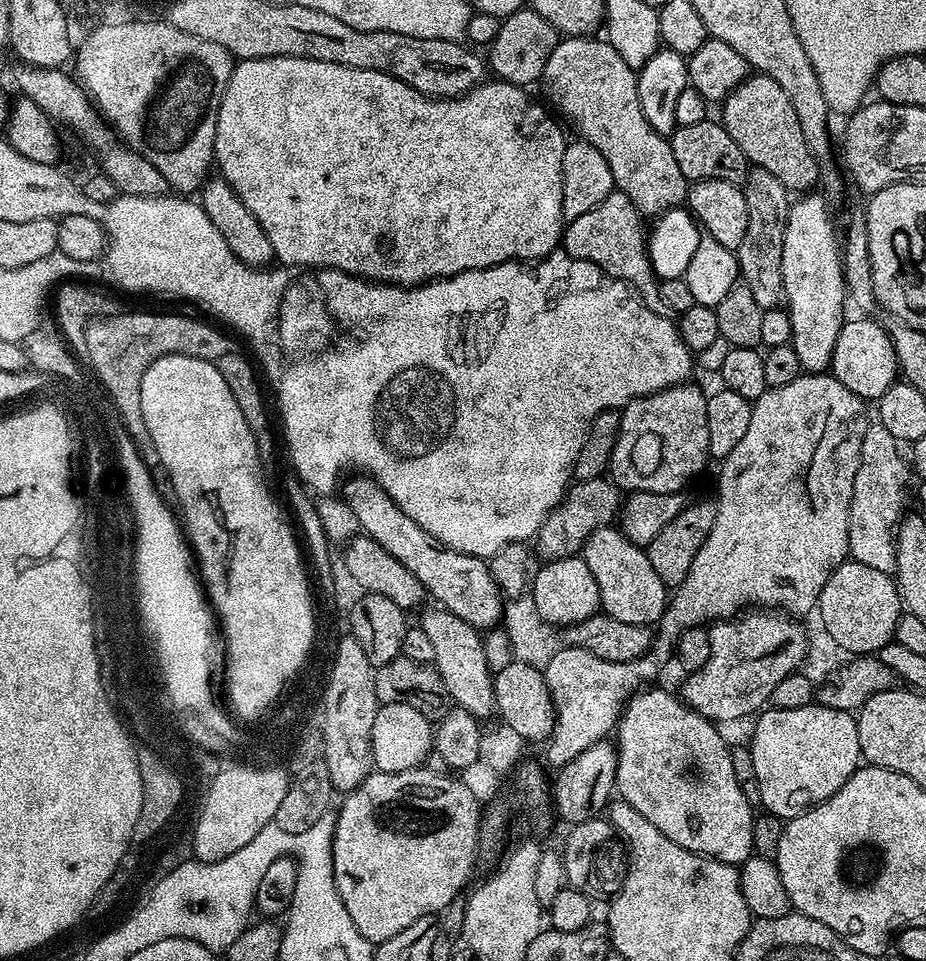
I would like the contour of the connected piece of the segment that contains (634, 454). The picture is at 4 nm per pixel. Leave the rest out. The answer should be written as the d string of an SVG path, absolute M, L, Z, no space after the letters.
M692 382L675 384L663 392L633 398L620 412L618 438L612 460L608 463L610 478L625 493L653 492L666 494L687 489L687 484L710 460L706 406L708 396Z

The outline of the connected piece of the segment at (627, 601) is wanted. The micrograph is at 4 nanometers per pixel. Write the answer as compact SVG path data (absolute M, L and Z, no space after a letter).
M616 526L596 528L584 543L582 558L598 582L598 594L603 615L618 618L618 622L655 625L668 607L670 592L658 578L654 566L650 566L647 551L641 545L630 542Z

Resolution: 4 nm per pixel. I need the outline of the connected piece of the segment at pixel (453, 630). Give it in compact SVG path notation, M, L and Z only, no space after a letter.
M439 606L431 607L425 607L419 613L421 616L418 627L426 630L430 643L434 645L432 664L446 686L447 699L455 707L469 712L471 716L485 718L484 716L489 715L491 717L496 706L492 689L494 674L486 666L486 650L481 633L474 626L470 626L470 622L462 622L458 614L447 612Z

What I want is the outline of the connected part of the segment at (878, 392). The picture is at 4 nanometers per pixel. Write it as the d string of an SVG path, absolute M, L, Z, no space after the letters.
M872 318L860 319L864 320L845 319L838 334L838 342L834 342L830 374L838 382L842 382L846 390L858 394L861 400L879 402L882 394L886 394L886 390L890 390L890 386L898 380L894 346L883 323L880 325L868 320Z

